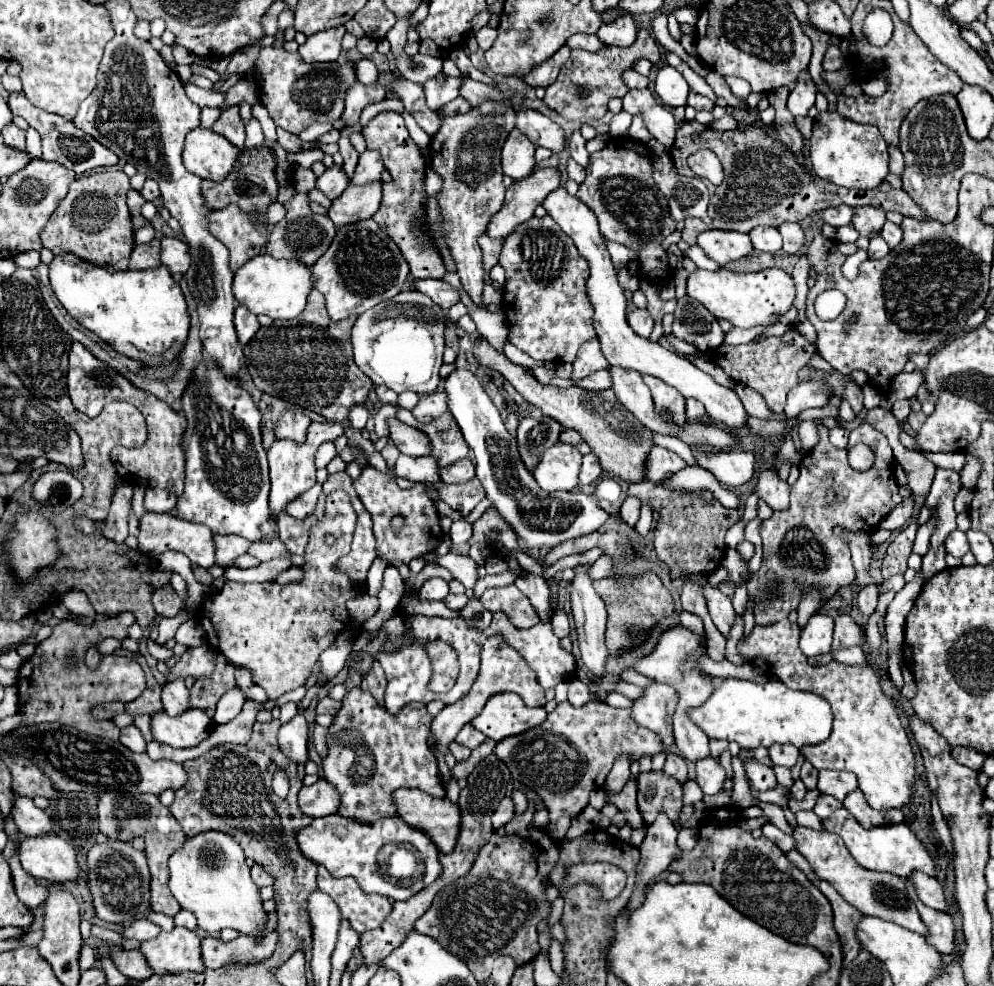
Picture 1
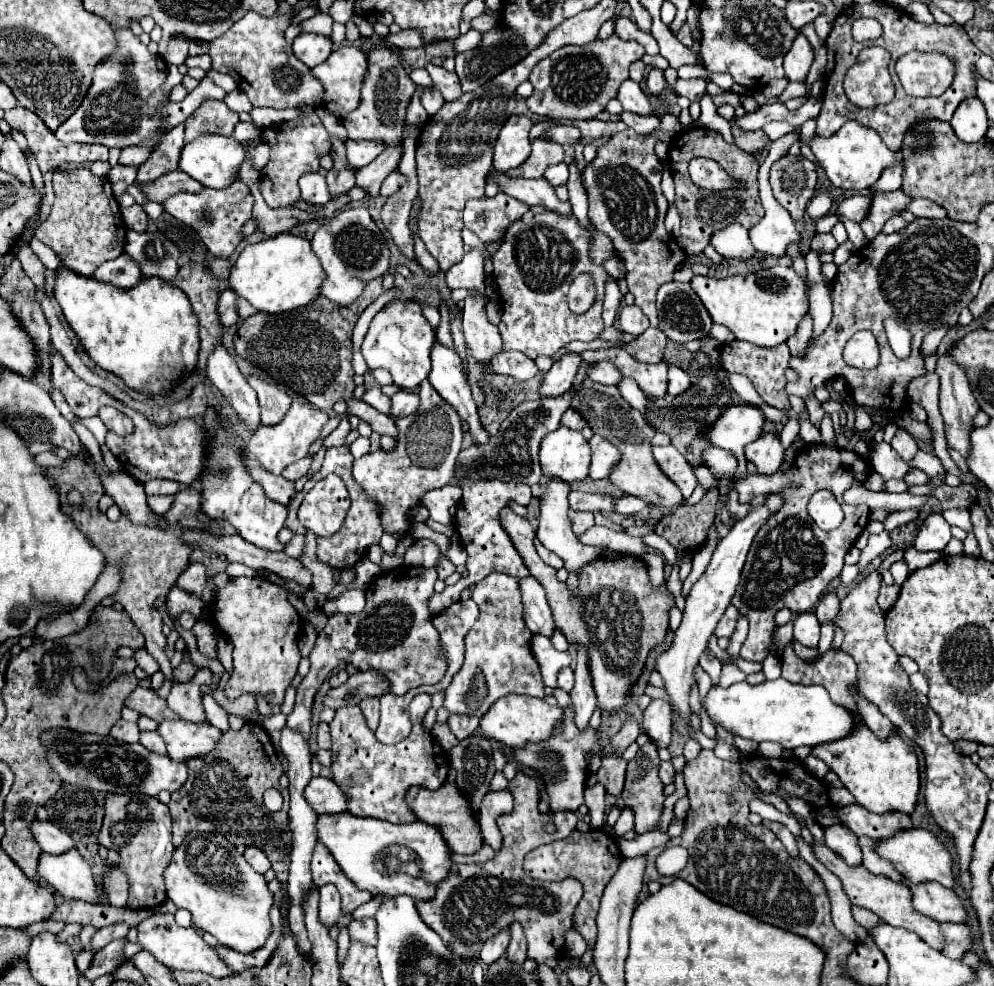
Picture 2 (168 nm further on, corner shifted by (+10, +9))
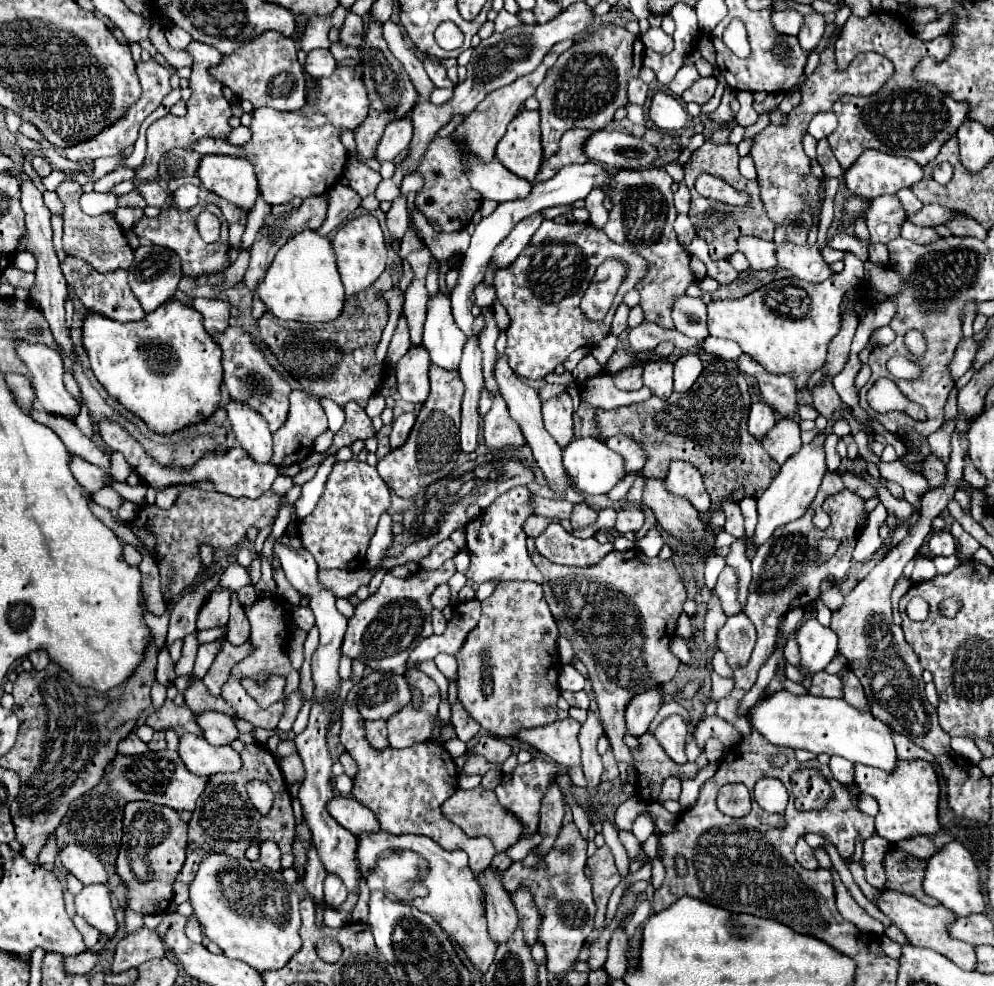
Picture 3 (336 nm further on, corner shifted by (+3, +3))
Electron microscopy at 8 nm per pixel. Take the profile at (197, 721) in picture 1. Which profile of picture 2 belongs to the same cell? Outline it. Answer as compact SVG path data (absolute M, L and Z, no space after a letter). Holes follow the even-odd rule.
M164 720L158 728L158 734L164 738L168 756L174 762L188 762L190 758L210 754L222 736L212 724L196 726L194 722L184 720Z

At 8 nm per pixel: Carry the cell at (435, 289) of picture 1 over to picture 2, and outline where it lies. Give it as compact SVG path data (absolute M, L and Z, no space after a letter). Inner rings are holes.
M500 238L496 242L486 242L482 248L472 248L470 252L466 252L462 262L458 262L456 266L452 266L446 272L448 288L450 290L466 288L470 292L480 294L486 302L488 298L486 298L486 286L484 286L484 278L486 278L484 262L496 254L496 250L502 246L502 242L504 242L504 238Z

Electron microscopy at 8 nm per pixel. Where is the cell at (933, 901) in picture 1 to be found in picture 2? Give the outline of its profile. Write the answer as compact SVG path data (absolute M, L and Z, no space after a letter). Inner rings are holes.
M926 882L920 886L910 886L914 894L914 910L936 920L936 922L952 922L966 924L968 910L962 898L936 882Z

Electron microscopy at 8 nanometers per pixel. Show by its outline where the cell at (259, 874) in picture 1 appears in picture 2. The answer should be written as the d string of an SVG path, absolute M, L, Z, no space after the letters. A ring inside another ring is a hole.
M248 846L246 852L244 852L244 858L246 858L248 864L250 864L256 872L260 872L260 874L266 874L266 870L270 868L270 860L268 860L266 854L264 854L260 848L256 848L256 846Z

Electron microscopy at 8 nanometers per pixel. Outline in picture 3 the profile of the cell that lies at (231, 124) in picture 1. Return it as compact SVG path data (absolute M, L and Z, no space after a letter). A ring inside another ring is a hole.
M191 42L187 52L193 56L193 72L189 78L189 86L193 88L193 96L187 102L187 114L183 118L177 116L163 116L159 120L155 120L149 130L147 130L147 156L145 162L141 166L135 168L135 182L151 182L157 178L157 162L161 158L161 154L165 154L167 150L175 148L175 146L183 146L183 148L191 148L195 142L199 142L201 138L209 136L209 138L221 138L227 140L231 134L231 124L229 118L231 114L231 104L223 98L221 92L221 84L219 80L215 80L209 72L209 68L217 66L221 60L221 52L217 52L211 46L199 44L199 42Z

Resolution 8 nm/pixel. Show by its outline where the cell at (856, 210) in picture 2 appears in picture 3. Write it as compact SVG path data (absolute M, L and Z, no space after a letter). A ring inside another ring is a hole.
M879 196L869 202L865 220L871 240L887 244L887 240L899 236L901 224L905 222L905 210L895 196Z

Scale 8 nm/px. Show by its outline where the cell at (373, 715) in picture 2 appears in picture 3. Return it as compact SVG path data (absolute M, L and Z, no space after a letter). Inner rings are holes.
M377 720L377 722L365 722L365 736L367 740L371 742L373 748L387 748L387 728L385 728L385 722L383 720Z

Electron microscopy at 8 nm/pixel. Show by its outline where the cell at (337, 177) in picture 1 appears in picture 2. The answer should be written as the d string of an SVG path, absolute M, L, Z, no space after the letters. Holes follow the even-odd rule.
M312 172L312 174L304 174L300 178L300 198L304 202L322 206L328 202L328 186L324 182L324 176L320 172Z

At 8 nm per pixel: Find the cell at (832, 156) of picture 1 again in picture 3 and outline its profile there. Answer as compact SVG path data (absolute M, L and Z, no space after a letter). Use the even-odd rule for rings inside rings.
M871 148L867 152L863 152L859 156L859 160L855 160L855 164L851 164L851 168L847 168L843 172L847 190L855 196L865 198L865 200L873 200L883 194L895 194L899 188L913 186L921 178L923 178L923 168L919 164L915 164L913 160L907 160L903 156L891 156L885 152L875 152Z

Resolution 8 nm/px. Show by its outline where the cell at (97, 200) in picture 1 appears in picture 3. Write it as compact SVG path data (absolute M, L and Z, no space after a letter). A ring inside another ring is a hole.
M61 182L55 192L63 202L63 220L65 220L63 248L65 248L65 254L71 254L71 256L77 256L77 258L89 262L97 272L129 268L133 262L133 248L129 246L129 242L125 238L125 230L117 224L113 214L101 214L101 216L85 214L79 206L83 188L77 182Z

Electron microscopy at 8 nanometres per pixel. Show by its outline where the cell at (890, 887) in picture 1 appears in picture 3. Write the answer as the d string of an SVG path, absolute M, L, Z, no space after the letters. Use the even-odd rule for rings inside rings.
M881 890L877 900L875 900L877 908L907 936L907 940L915 946L925 946L931 948L943 956L947 956L951 962L955 962L959 968L963 970L975 970L975 950L971 944L967 942L959 942L955 938L949 936L947 928L949 924L955 920L955 914L945 908L945 906L925 906L919 900L903 894L903 892L891 892L891 890Z

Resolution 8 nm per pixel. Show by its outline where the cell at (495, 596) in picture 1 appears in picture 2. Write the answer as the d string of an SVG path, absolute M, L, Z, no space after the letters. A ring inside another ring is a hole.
M490 574L474 586L472 600L478 604L480 614L464 638L466 658L446 688L444 706L452 714L470 714L482 718L492 704L506 694L544 698L546 694L540 668L530 652L532 632L524 624L520 580L508 574Z

